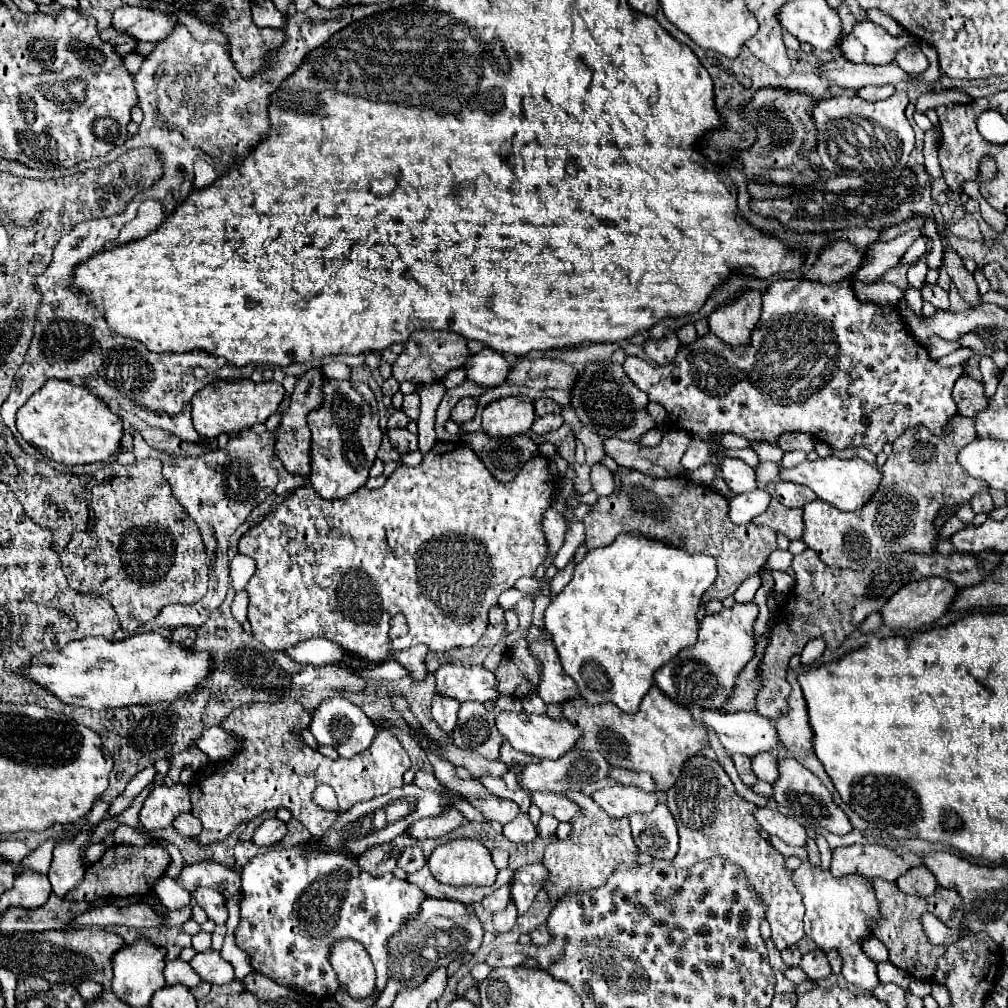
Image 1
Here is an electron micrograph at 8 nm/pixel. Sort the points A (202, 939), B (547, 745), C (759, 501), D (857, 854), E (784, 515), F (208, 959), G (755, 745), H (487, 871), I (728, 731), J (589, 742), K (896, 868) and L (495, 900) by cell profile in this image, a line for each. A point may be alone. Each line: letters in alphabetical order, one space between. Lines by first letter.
A
B
C
D K
E
F
G I
H
J
L

